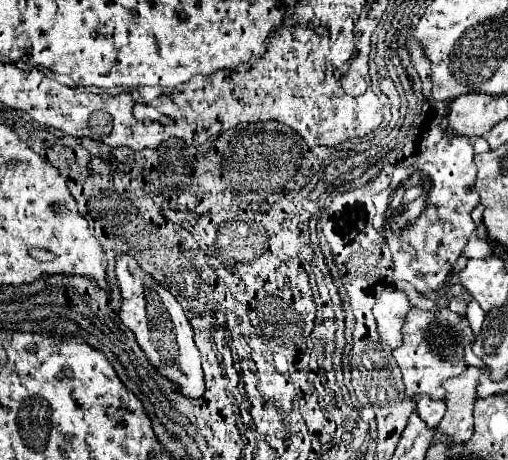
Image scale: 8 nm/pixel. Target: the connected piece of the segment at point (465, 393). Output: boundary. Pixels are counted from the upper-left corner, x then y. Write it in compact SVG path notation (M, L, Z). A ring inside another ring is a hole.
M466 367L458 377L446 379L446 415L442 423L436 427L444 435L452 437L452 443L464 443L474 433L474 403L476 403L476 387L480 375L488 369Z

